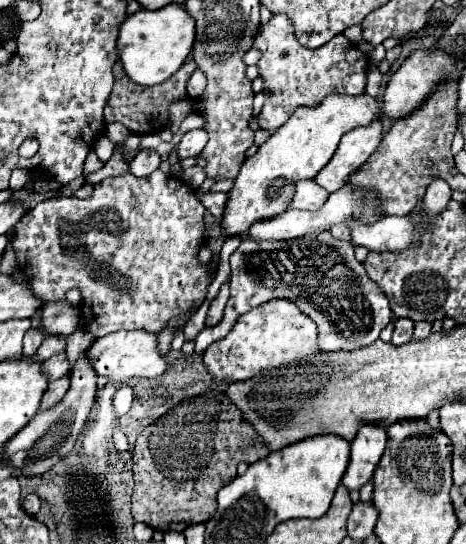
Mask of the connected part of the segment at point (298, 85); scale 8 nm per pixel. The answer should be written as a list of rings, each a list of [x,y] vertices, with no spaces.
[[[273,16],[269,24],[259,26],[255,36],[255,48],[261,50],[261,60],[257,62],[259,72],[265,80],[265,90],[273,96],[265,102],[259,118],[261,128],[275,132],[283,126],[289,116],[299,106],[317,106],[327,94],[363,94],[365,92],[365,74],[367,74],[367,56],[355,48],[343,34],[337,34],[321,48],[305,48],[295,40],[293,24],[287,16]]]

